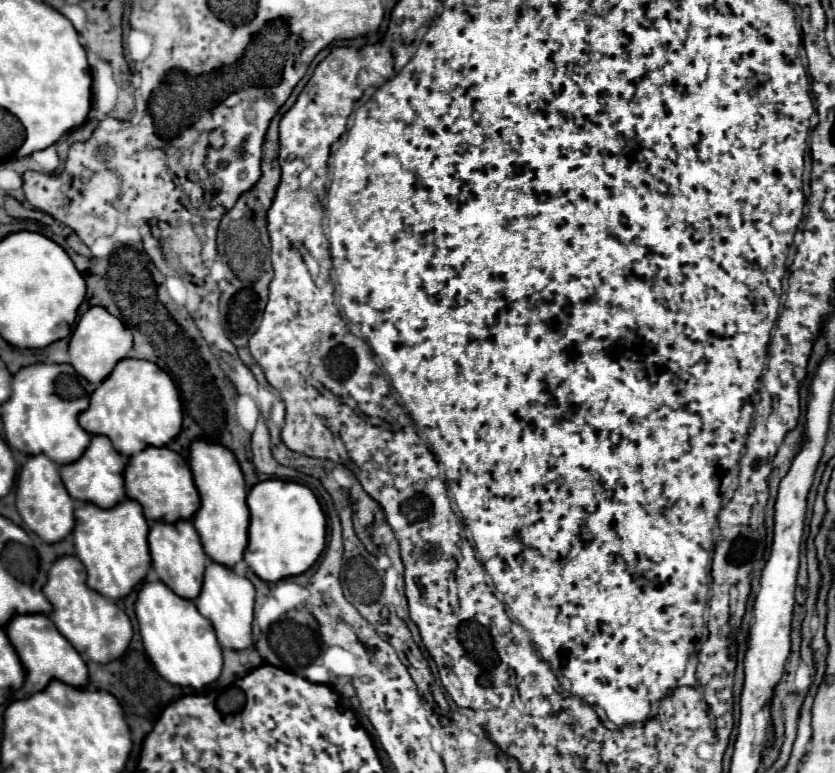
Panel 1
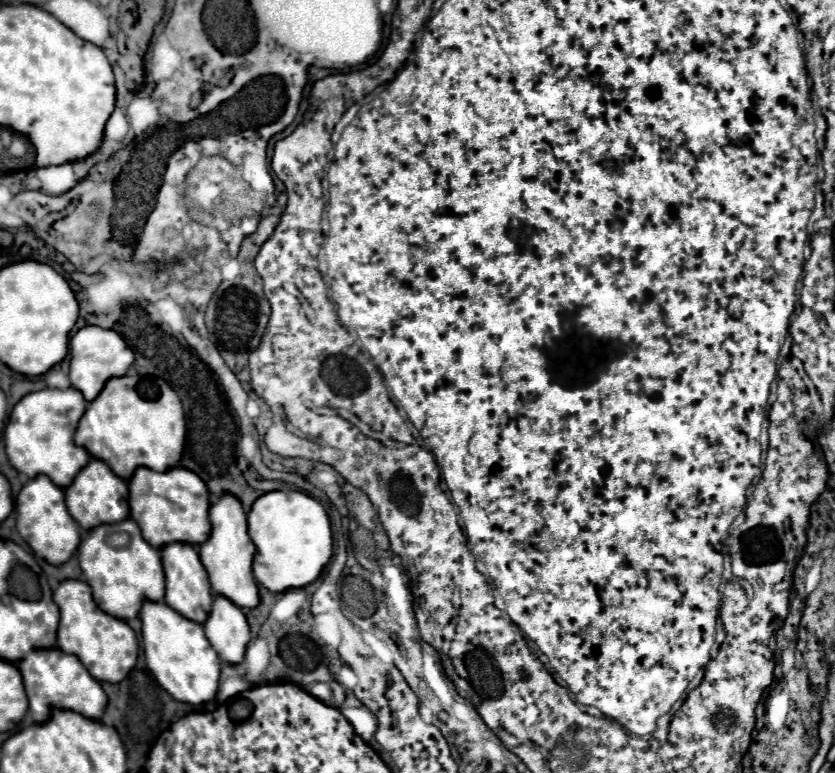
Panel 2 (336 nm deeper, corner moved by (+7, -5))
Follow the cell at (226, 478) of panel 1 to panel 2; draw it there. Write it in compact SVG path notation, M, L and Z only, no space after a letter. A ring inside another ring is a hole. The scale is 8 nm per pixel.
M222 495L220 501L212 503L210 507L210 523L212 523L210 539L198 547L198 553L208 571L214 595L224 595L242 609L254 609L260 603L258 585L252 575L252 557L256 553L256 547L248 537L246 513L242 509L242 503L232 495Z

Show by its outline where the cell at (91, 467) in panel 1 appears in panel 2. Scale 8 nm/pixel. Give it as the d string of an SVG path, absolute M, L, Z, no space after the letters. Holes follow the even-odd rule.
M92 459L80 471L80 475L76 475L74 483L64 489L64 493L66 493L66 505L72 519L76 519L76 523L86 531L88 527L98 527L100 523L118 523L120 519L126 519L130 515L126 481L114 475L112 469L100 459Z

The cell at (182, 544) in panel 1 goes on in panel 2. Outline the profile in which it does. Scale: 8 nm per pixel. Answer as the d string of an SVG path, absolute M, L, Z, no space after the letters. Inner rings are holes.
M170 543L160 549L164 573L166 573L166 603L180 611L186 619L192 619L196 623L204 623L208 619L208 613L212 609L212 589L208 583L208 575L204 571L204 565L200 563L198 551L188 543Z

